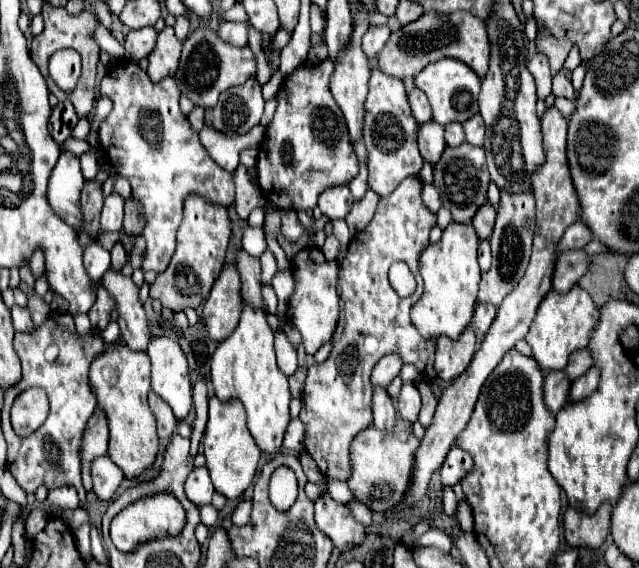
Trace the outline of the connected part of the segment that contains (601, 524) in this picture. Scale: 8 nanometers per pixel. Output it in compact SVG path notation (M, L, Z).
M603 503L595 515L585 515L569 507L563 515L563 531L567 543L571 547L601 547L609 535L611 511L611 503Z

